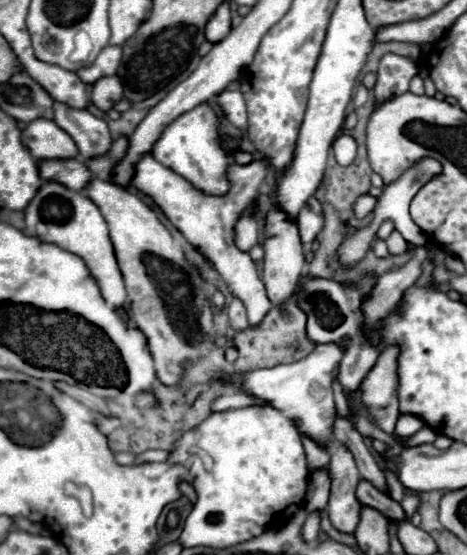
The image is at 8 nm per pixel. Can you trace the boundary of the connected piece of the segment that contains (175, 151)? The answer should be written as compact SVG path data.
M202 103L192 111L186 111L166 127L160 139L152 145L150 155L188 181L194 181L198 189L206 189L206 193L226 193L226 165L230 157L226 157L226 153L218 149L218 137L218 117L208 103Z

